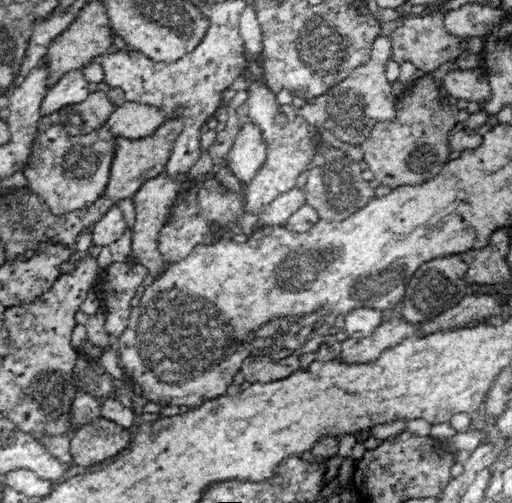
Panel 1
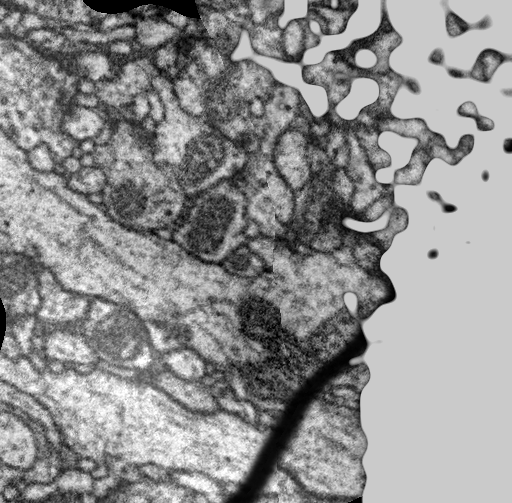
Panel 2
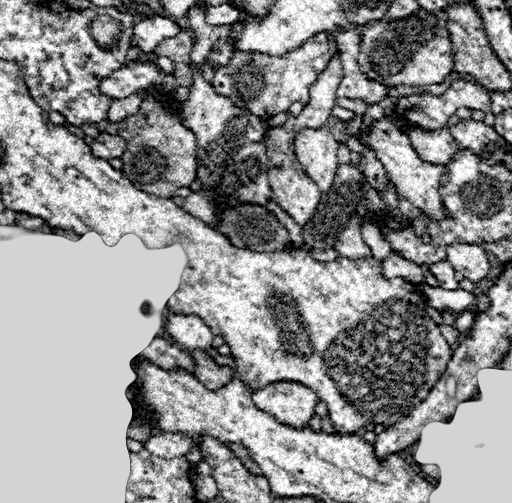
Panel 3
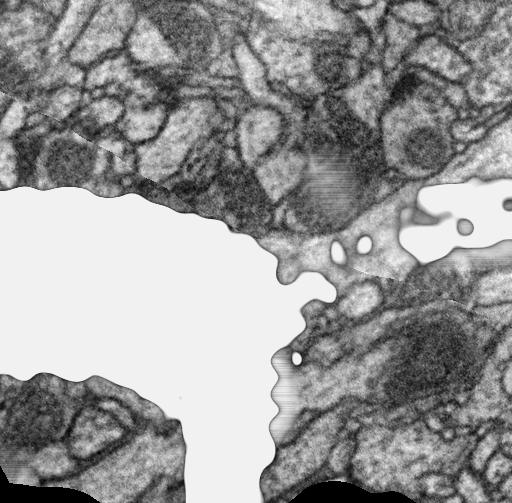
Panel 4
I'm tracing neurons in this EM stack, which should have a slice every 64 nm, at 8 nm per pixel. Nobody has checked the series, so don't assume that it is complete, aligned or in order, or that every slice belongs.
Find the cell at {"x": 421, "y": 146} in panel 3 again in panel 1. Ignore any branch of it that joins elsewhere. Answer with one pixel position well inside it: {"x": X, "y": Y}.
{"x": 136, "y": 122}

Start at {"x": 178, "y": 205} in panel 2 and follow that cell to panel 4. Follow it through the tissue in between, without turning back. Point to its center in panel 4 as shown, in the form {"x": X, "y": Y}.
{"x": 415, "y": 137}

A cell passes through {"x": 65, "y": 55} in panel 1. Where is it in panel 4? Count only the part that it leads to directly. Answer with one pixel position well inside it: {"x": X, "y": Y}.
{"x": 106, "y": 30}

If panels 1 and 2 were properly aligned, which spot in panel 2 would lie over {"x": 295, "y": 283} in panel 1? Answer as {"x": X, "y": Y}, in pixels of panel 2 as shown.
{"x": 254, "y": 326}

